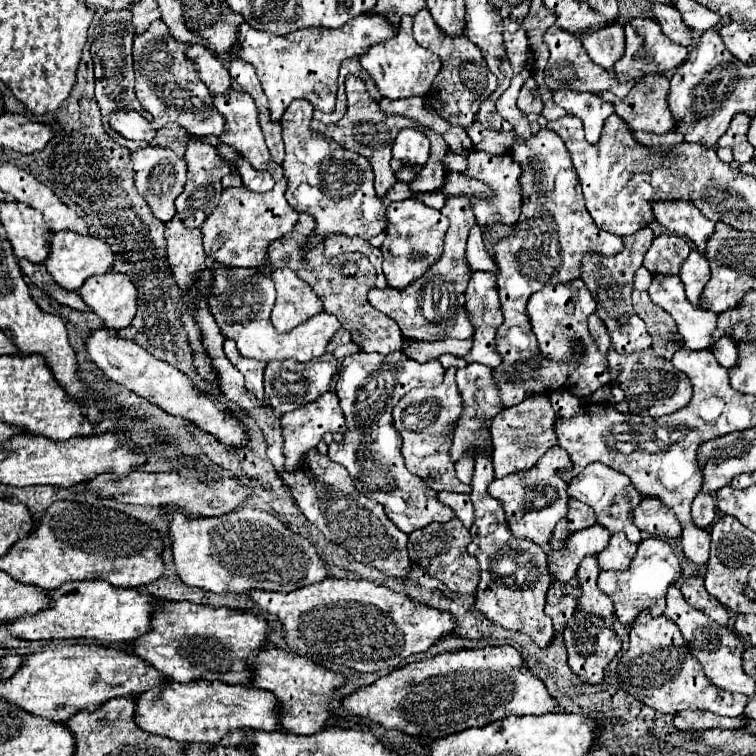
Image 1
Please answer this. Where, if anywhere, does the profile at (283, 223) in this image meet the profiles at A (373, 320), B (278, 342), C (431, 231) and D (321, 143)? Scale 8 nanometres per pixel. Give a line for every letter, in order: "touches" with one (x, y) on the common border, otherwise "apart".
A: touches (278, 238)
B: touches (236, 266)
C: apart
D: touches (286, 198)

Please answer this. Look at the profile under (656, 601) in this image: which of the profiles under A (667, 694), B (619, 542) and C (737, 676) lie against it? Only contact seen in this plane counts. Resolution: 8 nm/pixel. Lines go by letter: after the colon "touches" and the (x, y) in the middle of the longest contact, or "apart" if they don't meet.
A: touches (643, 611)
B: touches (629, 565)
C: touches (665, 598)

